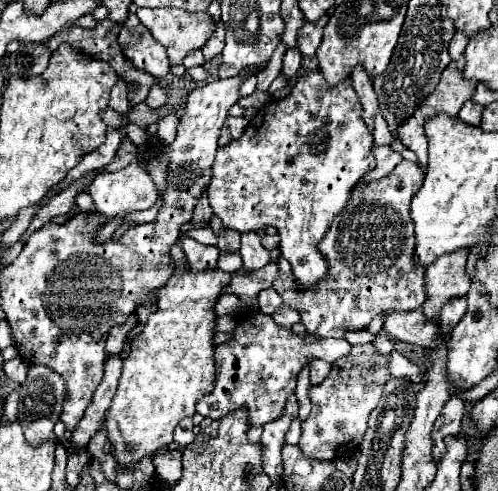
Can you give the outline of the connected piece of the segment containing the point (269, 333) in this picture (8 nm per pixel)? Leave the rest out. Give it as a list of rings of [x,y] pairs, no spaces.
[[[246,311],[238,315],[232,337],[214,347],[216,381],[214,391],[206,395],[206,401],[196,403],[196,411],[202,417],[222,419],[224,415],[246,409],[248,421],[254,427],[266,425],[282,415],[284,403],[290,391],[296,387],[296,375],[310,359],[324,359],[334,363],[348,355],[352,345],[346,339],[300,339],[294,331],[282,329],[274,319],[262,311]]]

